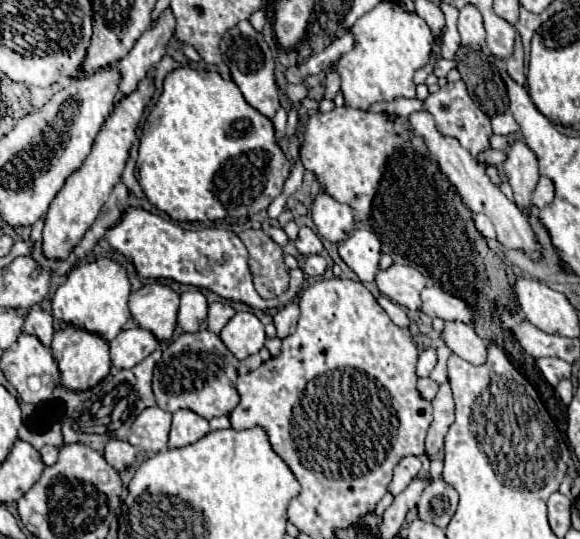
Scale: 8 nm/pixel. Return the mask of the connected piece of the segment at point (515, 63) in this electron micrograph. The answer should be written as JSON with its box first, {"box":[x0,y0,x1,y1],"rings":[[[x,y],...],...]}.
{"box":[506,37,528,89],"rings":[[[516,37],[516,49],[514,49],[514,55],[506,59],[506,71],[508,71],[508,75],[510,75],[512,81],[516,81],[518,85],[522,85],[522,87],[528,89],[526,75],[524,75],[524,53],[522,53],[522,43],[520,43],[518,37]]]}

